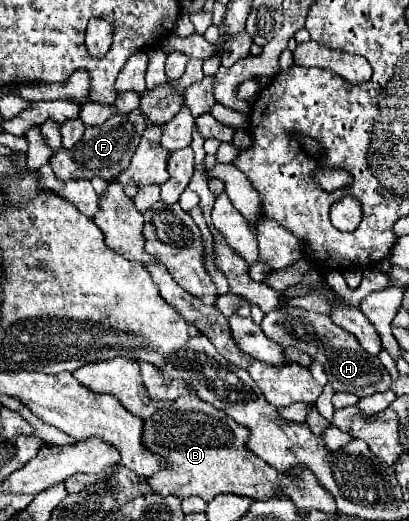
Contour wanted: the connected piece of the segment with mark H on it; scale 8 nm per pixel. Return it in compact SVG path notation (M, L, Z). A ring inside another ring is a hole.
M280 300L278 308L264 314L262 330L268 338L278 342L282 348L296 348L308 354L314 362L320 362L328 374L328 384L334 390L346 390L362 398L374 392L384 392L392 384L392 378L388 370L380 364L380 360L376 356L370 356L368 352L362 352L362 346L354 340L354 336L334 326L326 314L288 306L284 300Z

